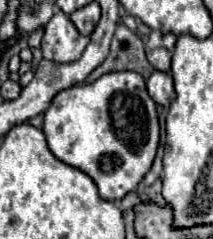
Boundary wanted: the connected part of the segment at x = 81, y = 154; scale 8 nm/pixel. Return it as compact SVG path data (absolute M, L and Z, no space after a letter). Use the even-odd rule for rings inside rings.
M109 72L91 84L77 84L61 90L45 112L43 132L47 136L49 150L61 162L89 174L99 188L99 196L115 202L121 200L127 192L135 190L141 178L149 172L159 146L159 116L155 102L147 94L143 76L137 72Z

